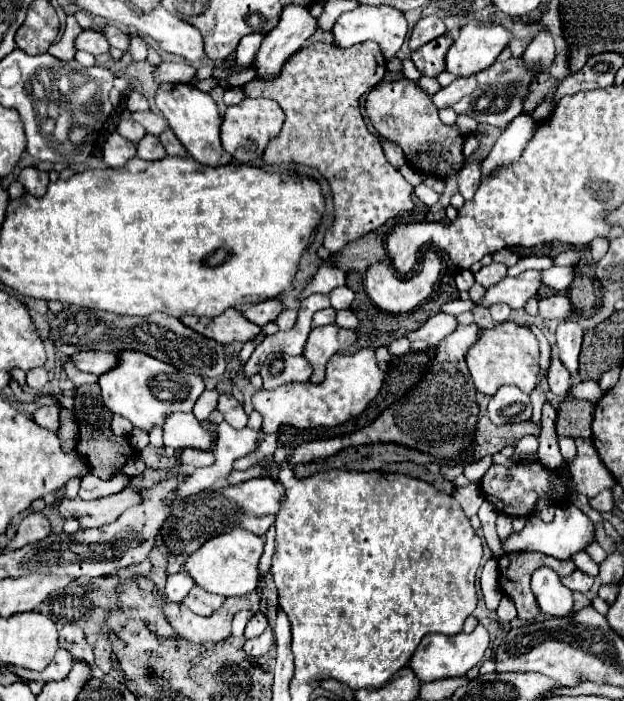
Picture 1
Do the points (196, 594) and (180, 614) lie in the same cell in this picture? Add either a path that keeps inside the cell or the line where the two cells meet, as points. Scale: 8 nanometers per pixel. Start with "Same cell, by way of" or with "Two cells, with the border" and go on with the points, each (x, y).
Two cells, with the border (183, 602), (194, 613), (210, 616), (224, 604), (225, 598)

